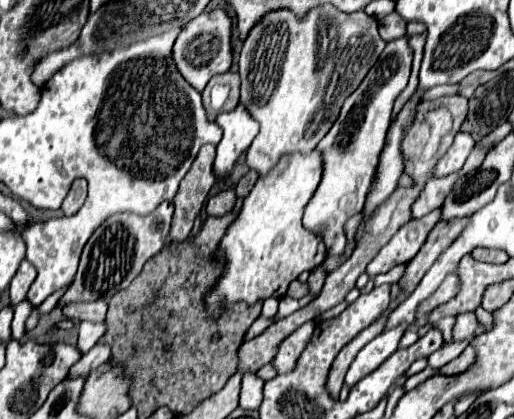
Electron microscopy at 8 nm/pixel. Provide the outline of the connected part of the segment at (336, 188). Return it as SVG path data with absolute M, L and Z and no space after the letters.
M398 38L386 44L378 62L370 68L362 84L344 100L338 120L330 132L320 140L316 152L322 156L322 180L304 208L304 226L318 232L330 254L342 252L346 246L344 226L350 218L359 213L364 206L364 198L370 190L378 156L384 146L386 130L390 126L390 116L396 98L408 84L412 68L412 50L408 48L408 38Z

